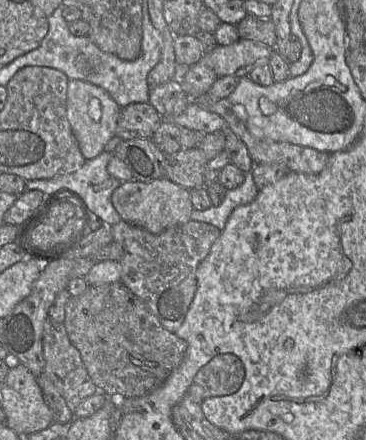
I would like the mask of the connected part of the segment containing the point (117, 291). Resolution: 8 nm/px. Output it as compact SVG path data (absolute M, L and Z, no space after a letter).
M122 282L105 283L100 285L89 286L82 294L71 297L65 306L64 325L71 343L78 349L81 354L83 363L98 390L109 397L109 399L127 399L145 396L158 387L160 387L173 371L182 362L186 350L187 343L175 333L165 329L158 318L151 312L149 307L134 293L132 293Z

